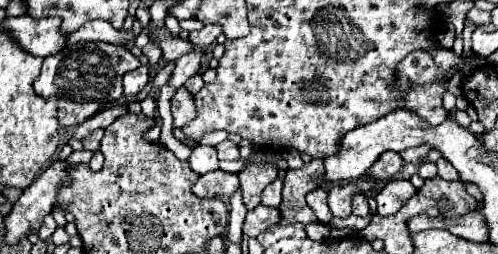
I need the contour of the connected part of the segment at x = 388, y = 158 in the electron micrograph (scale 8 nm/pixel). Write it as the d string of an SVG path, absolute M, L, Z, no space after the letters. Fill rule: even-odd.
M385 151L385 155L381 155L381 159L373 163L373 167L369 167L367 177L377 179L377 181L389 181L401 171L401 167L403 167L401 155L395 151Z

